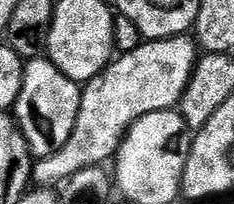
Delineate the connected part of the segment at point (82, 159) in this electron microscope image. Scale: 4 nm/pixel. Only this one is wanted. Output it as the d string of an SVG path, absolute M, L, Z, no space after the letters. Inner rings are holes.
M173 39L142 42L138 48L111 60L96 79L85 85L72 138L68 138L68 142L60 145L51 156L33 165L33 183L38 186L61 185L80 170L105 165L105 160L113 161L130 133L131 124L144 118L144 114L177 109L186 87L190 85L196 63L196 56L190 53L189 46L178 43L182 42Z

